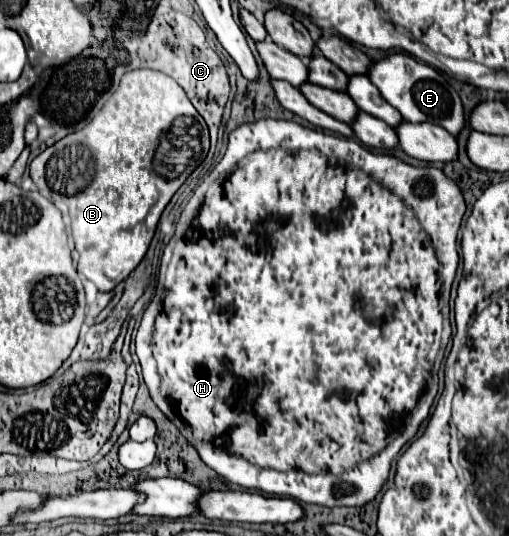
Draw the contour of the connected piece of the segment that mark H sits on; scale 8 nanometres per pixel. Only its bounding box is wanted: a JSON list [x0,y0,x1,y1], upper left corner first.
[136,119,466,507]

